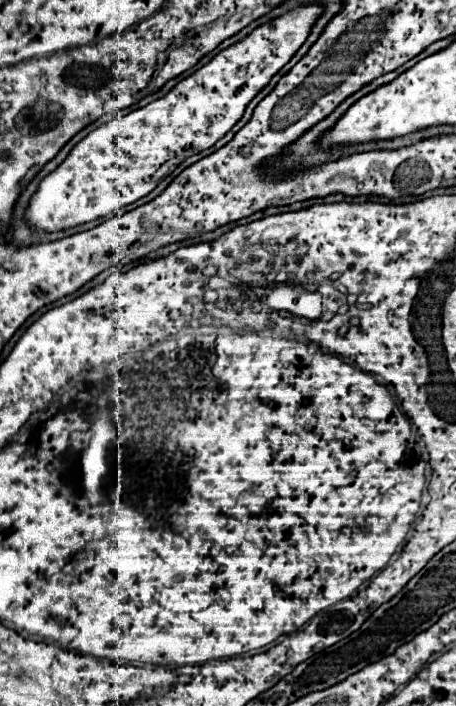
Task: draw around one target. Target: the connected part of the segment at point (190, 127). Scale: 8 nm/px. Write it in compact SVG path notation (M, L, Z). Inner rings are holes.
M304 6L296 8L270 24L258 26L250 32L244 40L232 44L230 48L216 54L206 66L190 74L188 78L180 80L166 96L154 100L152 104L138 108L126 116L113 118L104 126L92 130L84 140L80 140L68 158L42 182L38 192L32 196L26 218L32 228L42 228L48 232L78 226L84 222L92 222L100 216L106 216L122 206L128 206L142 196L150 194L174 168L202 150L214 146L244 114L250 100L270 82L270 78L294 56L294 52L304 44L306 36L310 34L312 24L322 14L320 6Z

